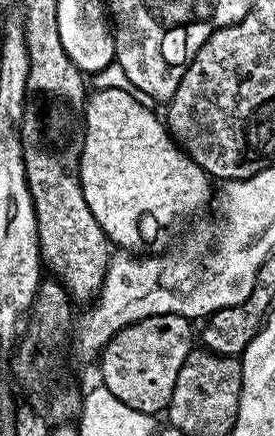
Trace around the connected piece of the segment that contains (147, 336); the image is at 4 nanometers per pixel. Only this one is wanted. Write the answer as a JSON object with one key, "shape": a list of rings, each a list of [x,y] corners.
{"shape":[[[155,314],[122,328],[98,355],[99,381],[107,390],[114,392],[122,404],[130,404],[130,408],[138,412],[156,416],[159,410],[160,413],[167,411],[170,396],[174,396],[178,372],[182,372],[194,349],[192,326],[193,323],[182,316]]]}

